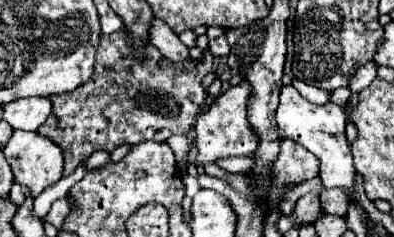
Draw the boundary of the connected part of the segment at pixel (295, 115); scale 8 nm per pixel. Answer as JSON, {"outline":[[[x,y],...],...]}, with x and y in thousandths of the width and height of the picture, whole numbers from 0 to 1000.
{"outline":[[[741,359],[716,367],[711,443],[701,468],[701,511],[711,561],[741,595],[777,620],[787,646],[802,646],[812,679],[812,755],[822,789],[868,789],[883,814],[883,848],[904,857],[898,781],[904,781],[904,705],[893,688],[893,646],[873,578],[873,468],[848,435],[797,443],[772,418]]]}

